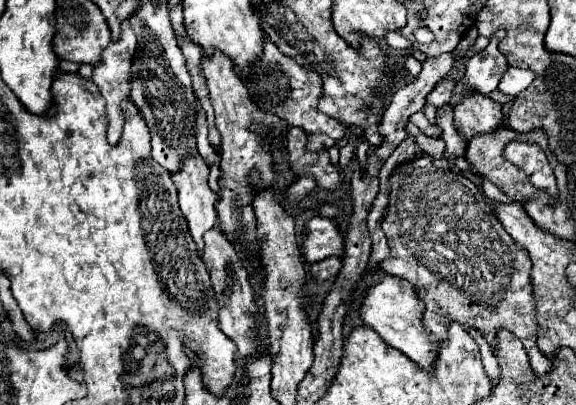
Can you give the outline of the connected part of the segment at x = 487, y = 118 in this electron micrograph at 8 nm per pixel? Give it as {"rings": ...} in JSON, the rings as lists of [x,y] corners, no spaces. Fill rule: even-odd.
{"rings":[[[468,88],[468,92],[460,96],[460,104],[454,108],[454,122],[466,140],[470,140],[476,134],[494,132],[504,122],[504,114],[502,106],[490,96],[480,96],[480,92]]]}

